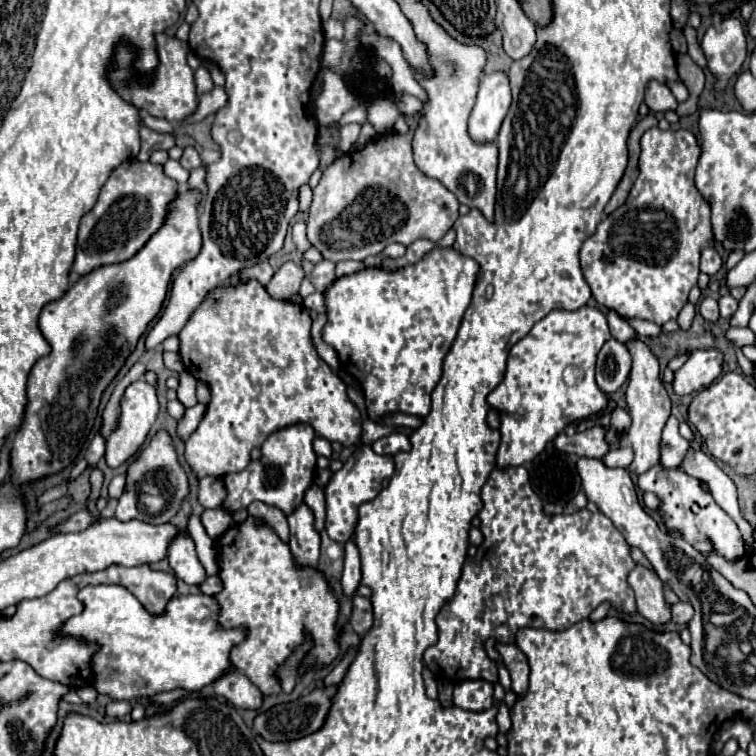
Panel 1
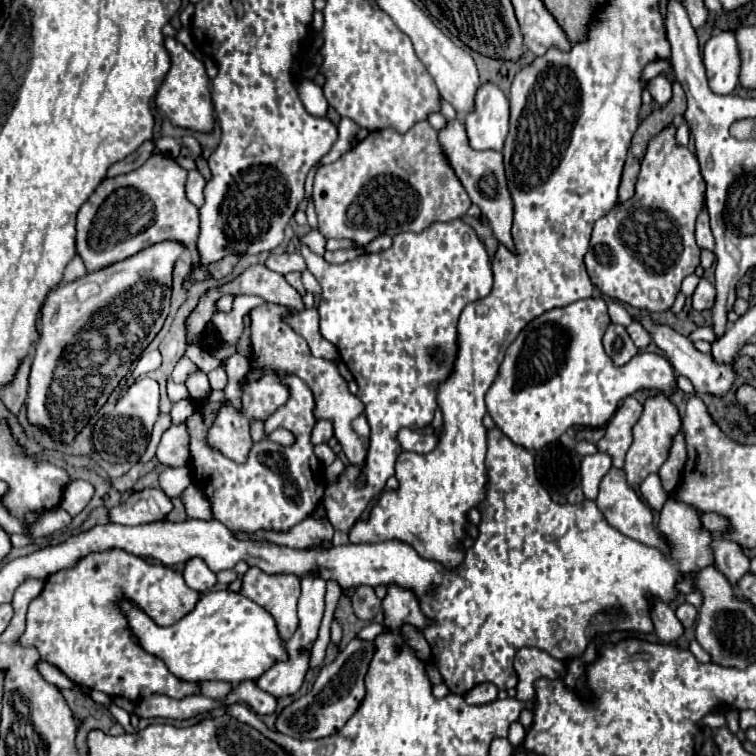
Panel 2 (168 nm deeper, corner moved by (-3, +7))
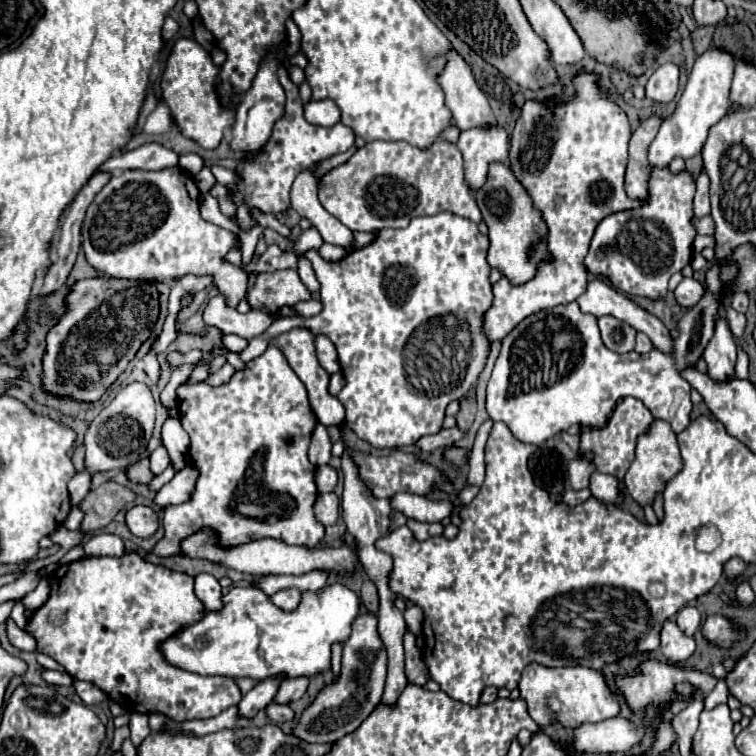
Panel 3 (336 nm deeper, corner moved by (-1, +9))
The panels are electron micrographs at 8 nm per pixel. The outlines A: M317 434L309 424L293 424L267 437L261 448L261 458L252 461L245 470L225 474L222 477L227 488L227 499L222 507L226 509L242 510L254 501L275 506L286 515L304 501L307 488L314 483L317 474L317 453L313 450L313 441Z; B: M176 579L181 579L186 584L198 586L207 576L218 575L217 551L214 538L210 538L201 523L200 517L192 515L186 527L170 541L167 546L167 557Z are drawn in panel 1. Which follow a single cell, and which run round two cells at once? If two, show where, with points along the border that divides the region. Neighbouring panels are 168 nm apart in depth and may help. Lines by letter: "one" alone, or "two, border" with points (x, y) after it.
A: one
B: two, border (185, 527), (194, 544), (197, 559), (207, 575)

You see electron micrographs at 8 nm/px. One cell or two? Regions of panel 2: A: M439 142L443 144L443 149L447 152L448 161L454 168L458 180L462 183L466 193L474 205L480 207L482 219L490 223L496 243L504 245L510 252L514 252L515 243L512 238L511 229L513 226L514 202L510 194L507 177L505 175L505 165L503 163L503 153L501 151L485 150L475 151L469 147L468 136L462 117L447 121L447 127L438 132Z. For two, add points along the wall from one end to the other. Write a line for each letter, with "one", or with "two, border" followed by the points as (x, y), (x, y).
A: one

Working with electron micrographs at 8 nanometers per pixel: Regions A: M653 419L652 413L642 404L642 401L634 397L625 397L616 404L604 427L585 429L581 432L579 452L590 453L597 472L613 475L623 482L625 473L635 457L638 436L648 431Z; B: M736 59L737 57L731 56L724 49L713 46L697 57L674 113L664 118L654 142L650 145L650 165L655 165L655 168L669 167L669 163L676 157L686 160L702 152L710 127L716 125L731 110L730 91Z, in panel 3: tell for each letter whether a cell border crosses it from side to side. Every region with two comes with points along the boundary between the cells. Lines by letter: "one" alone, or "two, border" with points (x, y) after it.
A: one
B: one

